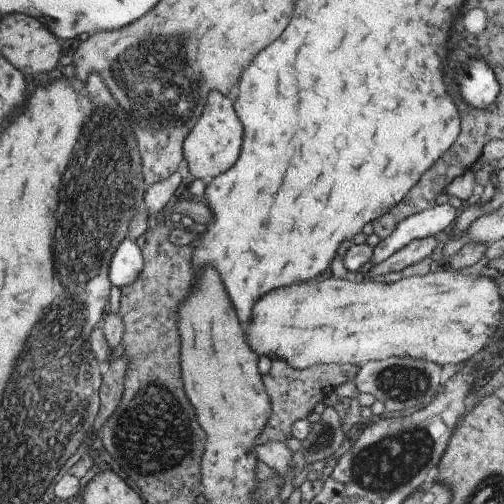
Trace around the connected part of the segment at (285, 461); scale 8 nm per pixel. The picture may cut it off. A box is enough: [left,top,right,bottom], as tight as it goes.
[257,442,294,502]

